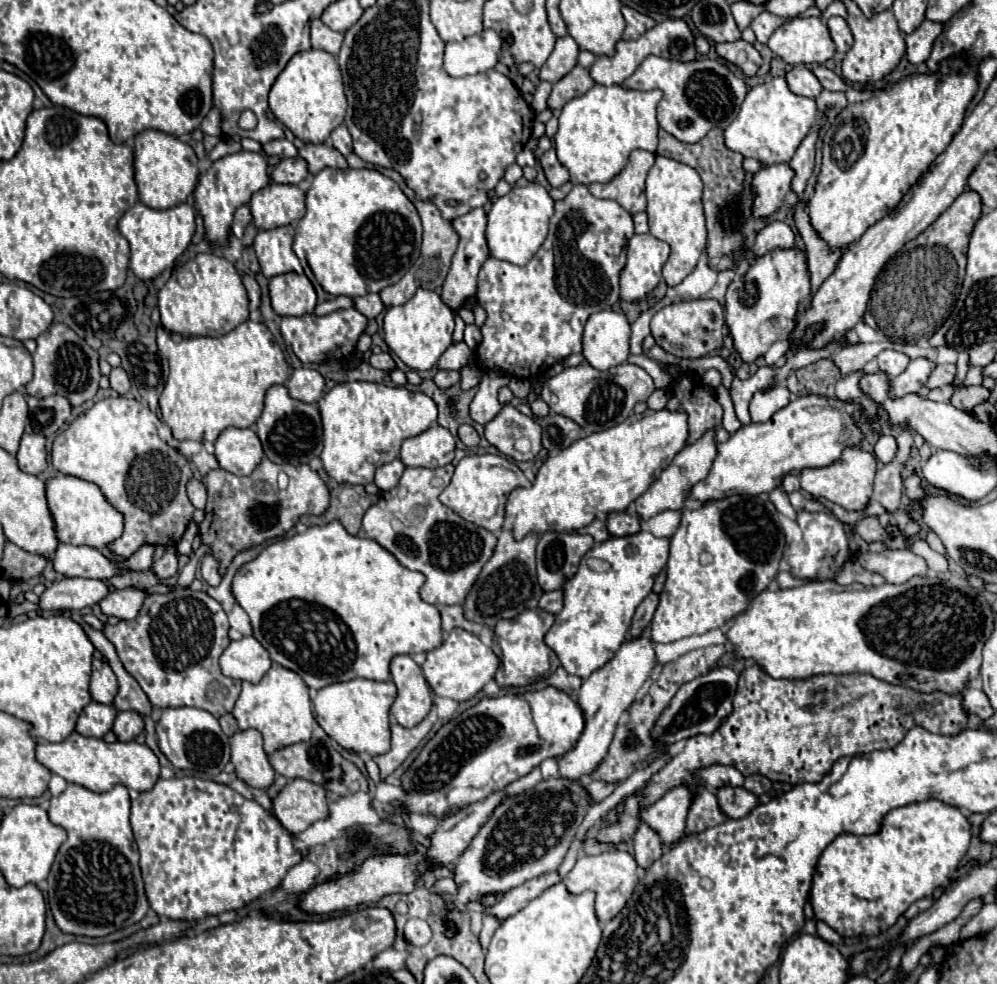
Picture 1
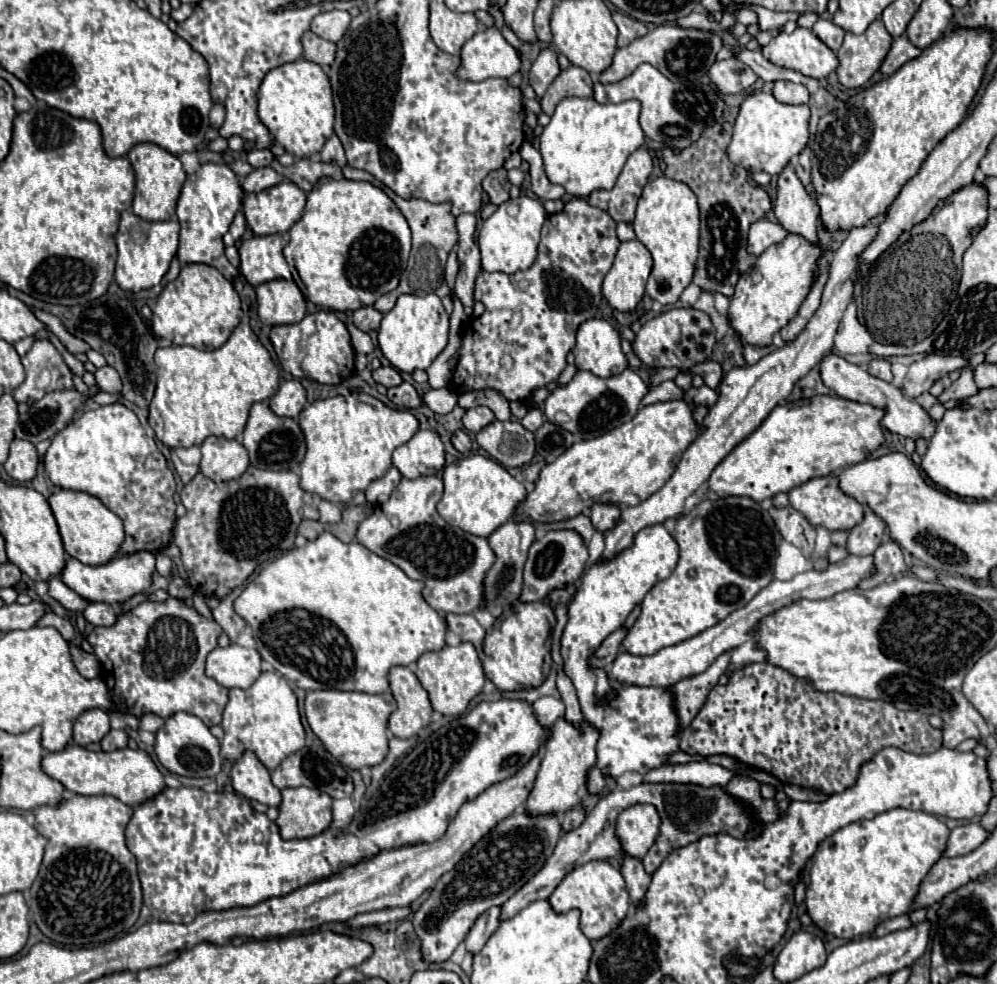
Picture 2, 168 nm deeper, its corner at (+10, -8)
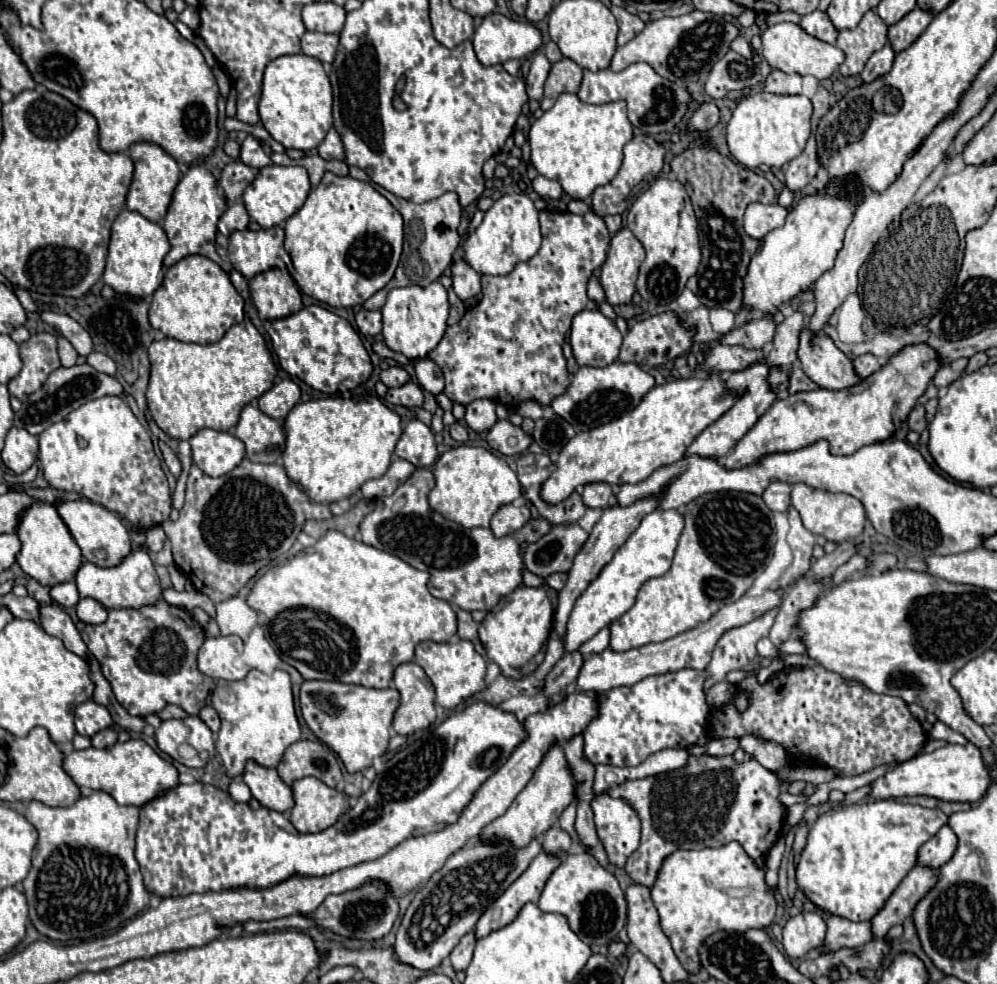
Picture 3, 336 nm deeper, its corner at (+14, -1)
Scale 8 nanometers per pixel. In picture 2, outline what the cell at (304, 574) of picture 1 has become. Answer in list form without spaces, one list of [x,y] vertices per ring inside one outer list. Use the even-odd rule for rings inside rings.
[[[324,531],[314,541],[308,541],[304,547],[290,549],[282,557],[268,561],[262,571],[254,577],[252,583],[244,587],[240,597],[234,601],[234,611],[252,627],[258,653],[264,661],[268,661],[282,677],[286,677],[290,683],[298,685],[304,691],[316,691],[316,689],[340,689],[340,691],[364,691],[364,693],[384,693],[388,691],[388,671],[394,665],[410,665],[416,663],[416,659],[426,651],[438,651],[444,647],[444,633],[446,633],[446,621],[442,615],[438,615],[424,599],[422,599],[422,581],[414,581],[406,577],[402,569],[398,569],[394,563],[378,557],[376,553],[368,551],[360,543],[342,543],[332,533]]]

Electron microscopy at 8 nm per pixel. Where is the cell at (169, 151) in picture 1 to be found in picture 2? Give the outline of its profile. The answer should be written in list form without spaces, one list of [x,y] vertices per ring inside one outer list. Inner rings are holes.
[[[138,143],[128,151],[128,159],[136,173],[134,213],[146,221],[170,221],[176,213],[176,201],[186,181],[186,171],[180,159],[154,143]]]

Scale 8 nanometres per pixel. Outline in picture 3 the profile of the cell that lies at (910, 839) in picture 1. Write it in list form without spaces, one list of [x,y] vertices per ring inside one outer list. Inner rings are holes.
[[[874,800],[864,804],[850,804],[842,808],[832,808],[810,826],[808,840],[800,852],[796,866],[796,884],[804,896],[818,908],[832,914],[848,918],[852,922],[870,920],[896,890],[898,882],[914,868],[914,858],[924,842],[928,842],[944,824],[948,816],[942,810],[930,810],[914,804],[902,804],[896,800]]]

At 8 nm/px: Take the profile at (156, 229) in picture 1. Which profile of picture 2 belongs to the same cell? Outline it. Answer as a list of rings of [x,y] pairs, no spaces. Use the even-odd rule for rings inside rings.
[[[124,211],[120,215],[120,227],[116,233],[116,245],[118,245],[118,259],[116,259],[116,273],[114,273],[116,283],[124,291],[134,291],[134,293],[158,285],[166,275],[172,257],[178,251],[178,233],[180,233],[178,221],[148,223],[142,217]]]

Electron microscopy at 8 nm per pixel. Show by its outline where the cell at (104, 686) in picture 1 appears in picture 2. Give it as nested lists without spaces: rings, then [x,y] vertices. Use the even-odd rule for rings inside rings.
[[[74,645],[70,649],[72,649],[70,653],[72,653],[72,659],[74,659],[74,665],[76,665],[76,669],[78,669],[78,673],[82,677],[94,679],[94,677],[100,675],[100,663],[98,663],[98,659],[94,655],[84,653],[80,647],[74,647]]]

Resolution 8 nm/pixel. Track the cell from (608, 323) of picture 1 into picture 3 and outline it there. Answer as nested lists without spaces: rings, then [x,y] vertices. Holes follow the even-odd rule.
[[[582,310],[572,320],[570,346],[578,366],[608,366],[618,360],[622,334],[598,310]]]

